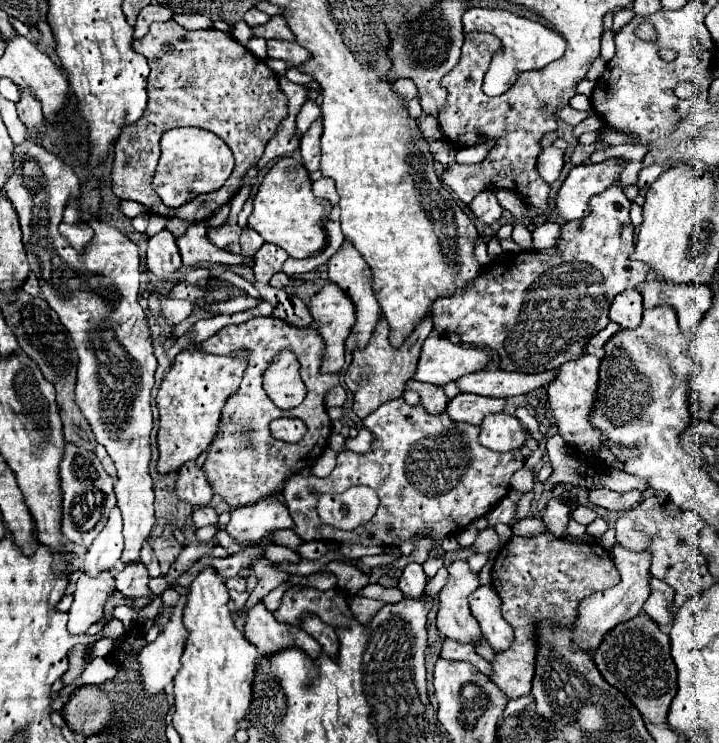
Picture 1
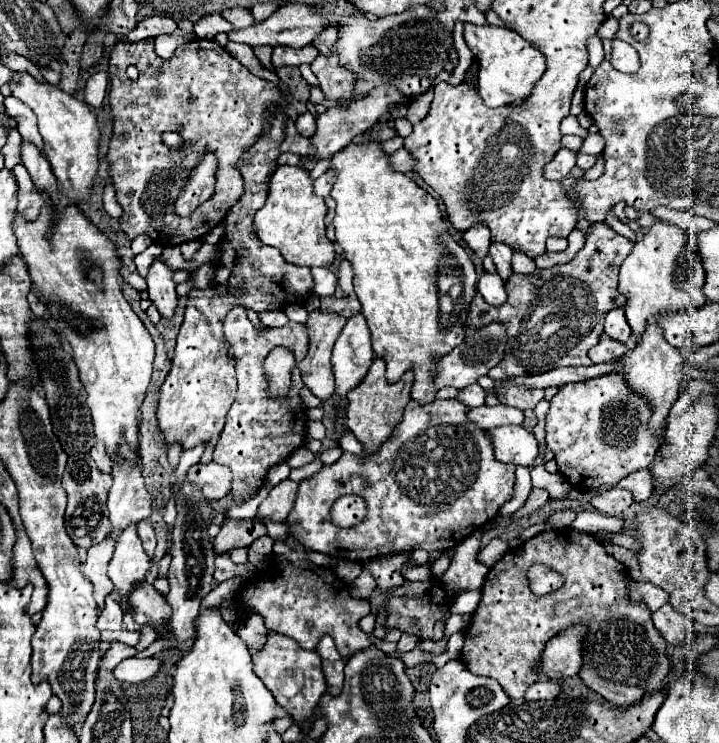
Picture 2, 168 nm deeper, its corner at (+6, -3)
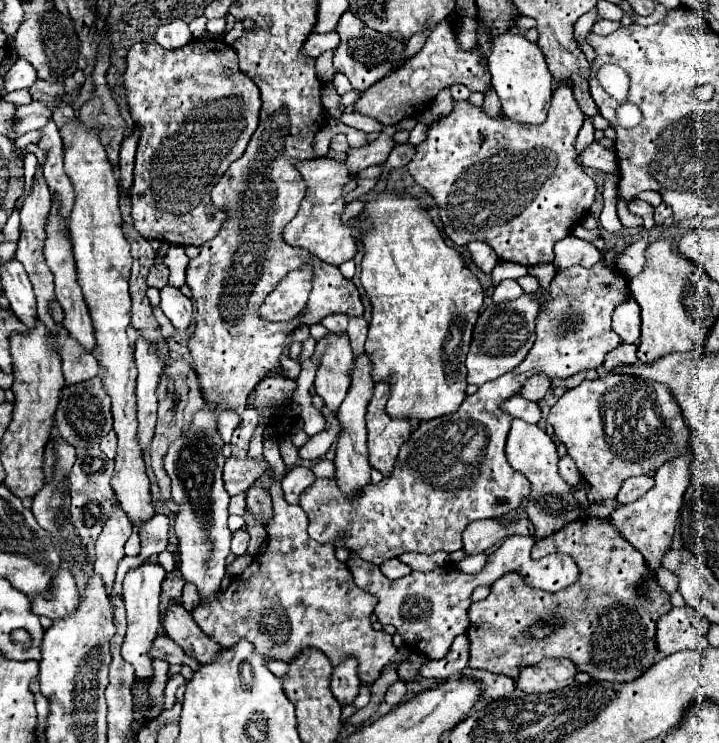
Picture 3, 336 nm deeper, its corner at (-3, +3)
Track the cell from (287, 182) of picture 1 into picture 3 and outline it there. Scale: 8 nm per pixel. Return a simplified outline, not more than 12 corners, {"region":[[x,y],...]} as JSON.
{"region":[[330,157],[296,167],[308,191],[284,241],[324,263],[358,251],[342,221],[354,173]]}

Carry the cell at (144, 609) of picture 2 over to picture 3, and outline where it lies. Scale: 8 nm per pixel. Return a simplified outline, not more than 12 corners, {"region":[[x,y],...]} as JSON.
{"region":[[180,603],[170,605],[164,631],[190,657],[212,661],[212,641]]}

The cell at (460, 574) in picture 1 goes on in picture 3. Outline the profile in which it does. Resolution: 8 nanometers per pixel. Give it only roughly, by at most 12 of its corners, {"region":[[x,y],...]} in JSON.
{"region":[[526,517],[470,523],[462,533],[468,555],[484,553],[510,535],[532,535]]}

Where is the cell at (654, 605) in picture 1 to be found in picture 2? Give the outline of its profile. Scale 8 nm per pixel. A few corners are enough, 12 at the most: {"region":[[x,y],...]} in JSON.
{"region":[[671,603],[653,611],[655,629],[667,645],[693,639],[693,623]]}

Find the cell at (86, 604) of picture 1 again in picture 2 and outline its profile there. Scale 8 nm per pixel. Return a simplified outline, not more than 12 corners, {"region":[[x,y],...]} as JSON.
{"region":[[103,539],[87,551],[81,565],[93,585],[99,611],[113,591],[107,565],[113,541]]}

